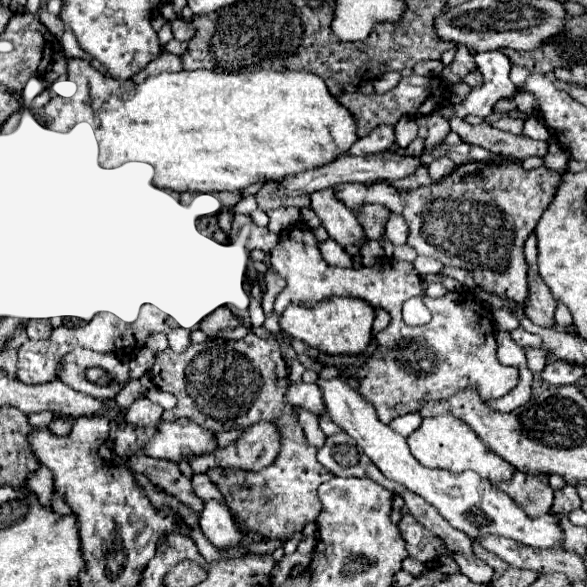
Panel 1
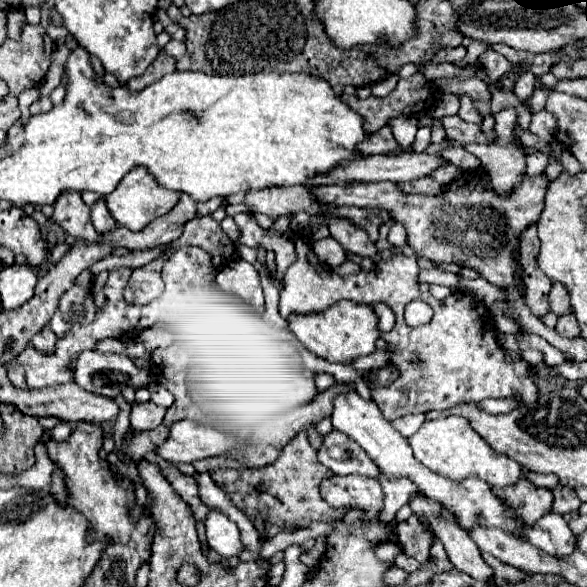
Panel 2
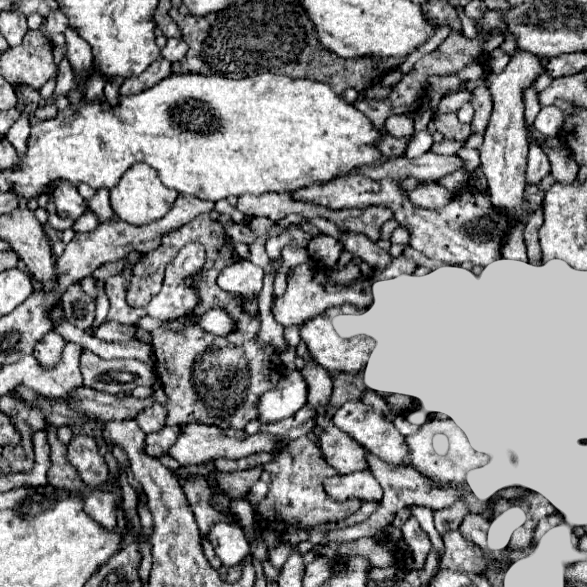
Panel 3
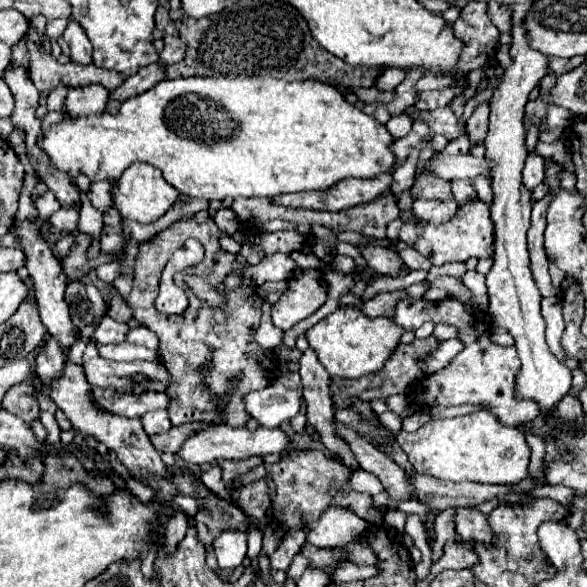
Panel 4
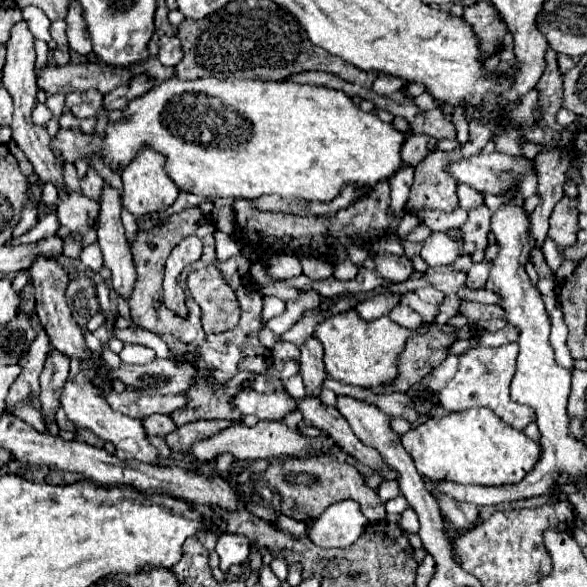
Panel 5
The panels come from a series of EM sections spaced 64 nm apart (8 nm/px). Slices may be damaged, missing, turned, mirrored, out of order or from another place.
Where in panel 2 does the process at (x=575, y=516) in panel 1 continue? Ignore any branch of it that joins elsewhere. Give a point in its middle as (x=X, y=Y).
(x=583, y=522)

